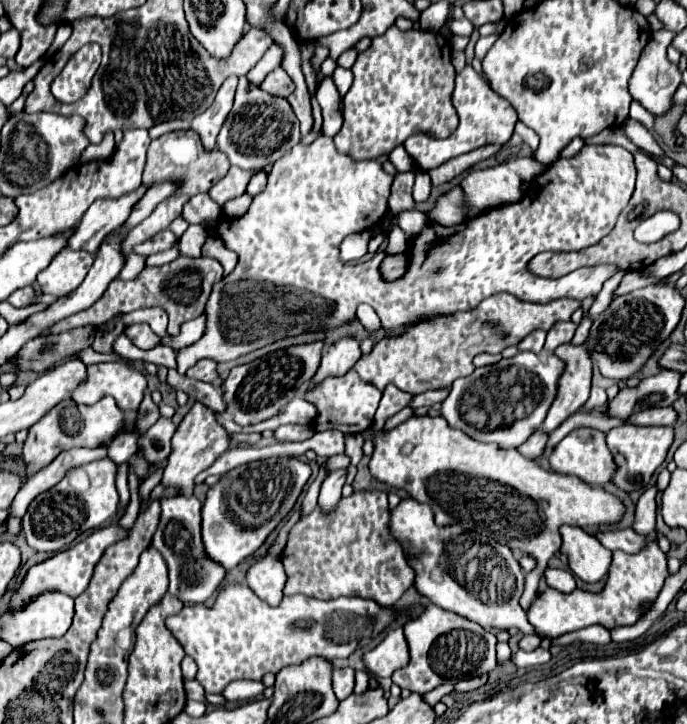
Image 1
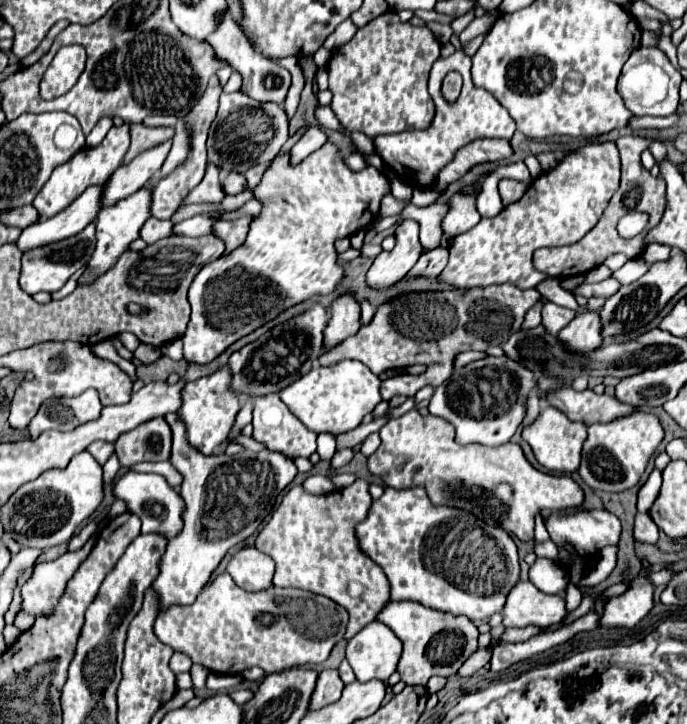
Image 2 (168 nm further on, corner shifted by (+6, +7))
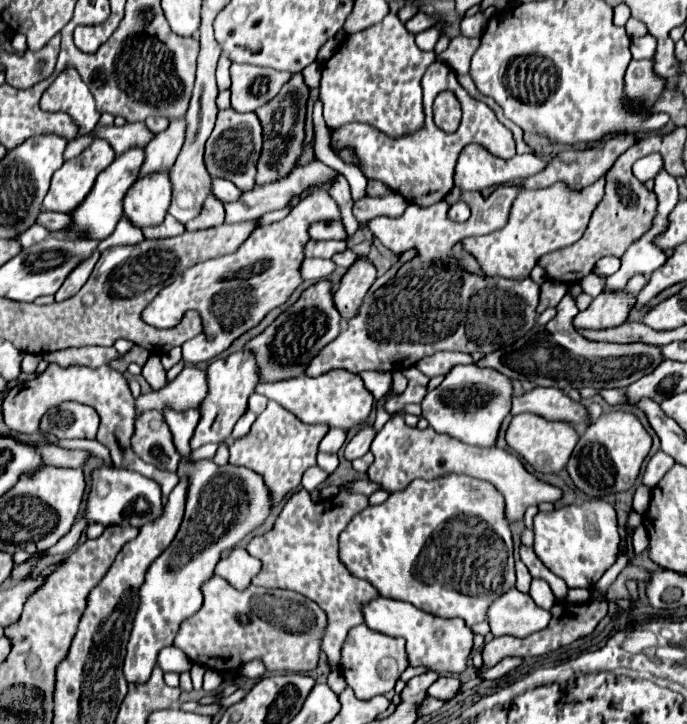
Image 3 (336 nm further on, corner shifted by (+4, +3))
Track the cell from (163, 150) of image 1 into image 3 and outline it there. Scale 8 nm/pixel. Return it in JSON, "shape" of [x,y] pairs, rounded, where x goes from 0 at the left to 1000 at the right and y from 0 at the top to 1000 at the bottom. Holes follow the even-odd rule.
{"shape":[[[195,169],[195,171],[180,171],[180,174],[140,174],[134,180],[137,191],[154,193],[166,210],[175,215],[178,210],[183,210],[192,202],[213,202],[213,196],[224,188],[221,182],[215,182],[210,169]]]}

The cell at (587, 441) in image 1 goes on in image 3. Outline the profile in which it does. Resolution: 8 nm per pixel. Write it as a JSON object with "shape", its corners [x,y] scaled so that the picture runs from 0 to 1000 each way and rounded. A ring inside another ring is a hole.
{"shape":[[[754,572],[745,577],[739,594],[737,594],[737,610],[739,616],[757,627],[780,652],[812,652],[827,638],[827,630],[833,627],[833,619],[838,616],[841,599],[827,583],[803,583],[792,580],[780,572]]]}

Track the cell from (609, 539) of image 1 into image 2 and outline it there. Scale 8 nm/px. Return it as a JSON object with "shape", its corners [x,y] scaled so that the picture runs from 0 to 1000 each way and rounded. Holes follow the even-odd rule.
{"shape":[[[841,704],[833,710],[803,710],[795,718],[795,729],[801,735],[801,743],[809,749],[812,760],[815,760],[815,776],[827,779],[827,762],[821,760],[824,749],[833,749],[841,760],[841,765],[847,765],[853,773],[865,765],[870,765],[879,754],[897,754],[900,743],[902,743],[902,729],[900,729],[900,715],[885,707],[885,704]]]}

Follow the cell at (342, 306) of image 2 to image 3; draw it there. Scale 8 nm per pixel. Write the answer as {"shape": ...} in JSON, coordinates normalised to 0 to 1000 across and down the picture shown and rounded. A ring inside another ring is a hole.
{"shape":[[[524,354],[498,381],[495,398],[486,403],[486,417],[498,439],[507,442],[518,436],[527,412],[544,392],[544,387],[547,387],[547,370],[536,362],[533,354]]]}

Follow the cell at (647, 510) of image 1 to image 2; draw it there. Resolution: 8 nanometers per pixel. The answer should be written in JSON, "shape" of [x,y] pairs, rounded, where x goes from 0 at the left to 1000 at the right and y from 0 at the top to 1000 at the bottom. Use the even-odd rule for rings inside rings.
{"shape":[[[754,804],[737,829],[734,865],[801,867],[824,854],[824,829],[815,820],[792,820],[774,804]]]}

